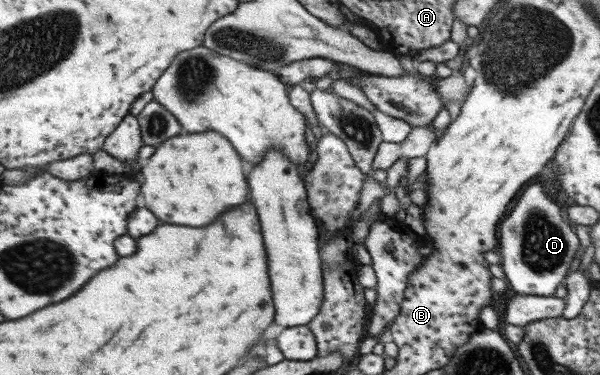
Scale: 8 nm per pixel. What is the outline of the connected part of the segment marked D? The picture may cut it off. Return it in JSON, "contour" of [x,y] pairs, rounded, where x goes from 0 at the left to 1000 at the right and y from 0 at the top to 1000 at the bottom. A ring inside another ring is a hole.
{"contour":[[[882,491],[865,517],[845,579],[830,592],[827,672],[837,688],[838,747],[857,781],[922,789],[925,768],[938,755],[965,645],[952,603],[938,589],[932,552],[902,491]]]}

